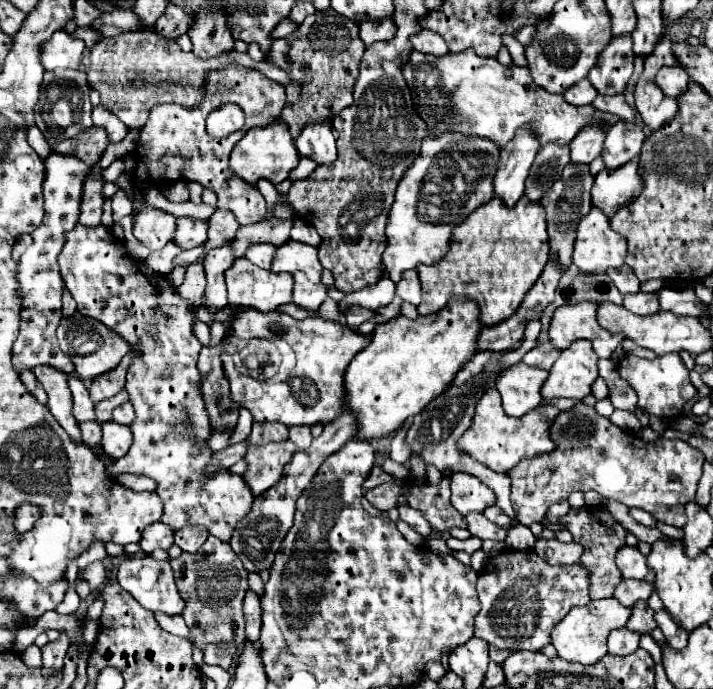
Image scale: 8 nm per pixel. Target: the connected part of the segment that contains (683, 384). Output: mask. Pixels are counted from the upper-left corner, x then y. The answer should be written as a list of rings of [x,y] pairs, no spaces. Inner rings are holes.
[[[674,352],[670,356],[658,356],[654,360],[646,360],[646,358],[638,358],[634,354],[628,354],[620,360],[618,372],[636,390],[638,408],[652,414],[652,416],[664,418],[664,420],[678,418],[682,414],[684,404],[696,396],[696,388],[690,382],[688,370],[686,370],[682,358]]]

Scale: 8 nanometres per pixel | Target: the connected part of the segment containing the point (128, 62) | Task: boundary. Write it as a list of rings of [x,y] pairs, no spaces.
[[[136,30],[114,38],[102,38],[94,48],[96,52],[90,54],[92,66],[86,70],[88,82],[100,92],[100,104],[114,112],[128,128],[142,128],[142,124],[148,120],[150,108],[156,104],[176,102],[182,106],[196,106],[200,102],[204,72],[222,68],[230,60],[236,60],[248,68],[256,68],[280,84],[290,82],[290,74],[268,60],[252,62],[248,54],[238,52],[232,52],[232,56],[222,54],[218,58],[200,60],[192,52],[182,52],[174,40],[162,40],[162,36],[158,36],[154,30]]]

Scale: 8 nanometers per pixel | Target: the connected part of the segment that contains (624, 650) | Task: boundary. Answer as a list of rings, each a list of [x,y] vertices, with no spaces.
[[[618,628],[608,636],[608,652],[626,656],[638,648],[638,642],[640,636],[636,636],[636,632],[628,632],[628,628]]]

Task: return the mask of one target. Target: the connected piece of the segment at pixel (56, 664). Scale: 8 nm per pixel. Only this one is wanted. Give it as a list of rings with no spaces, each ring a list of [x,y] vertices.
[[[60,632],[60,638],[54,642],[48,642],[46,646],[42,646],[42,666],[46,670],[54,670],[54,668],[62,668],[64,666],[64,656],[66,650],[70,646],[70,640],[66,636],[66,632]]]

